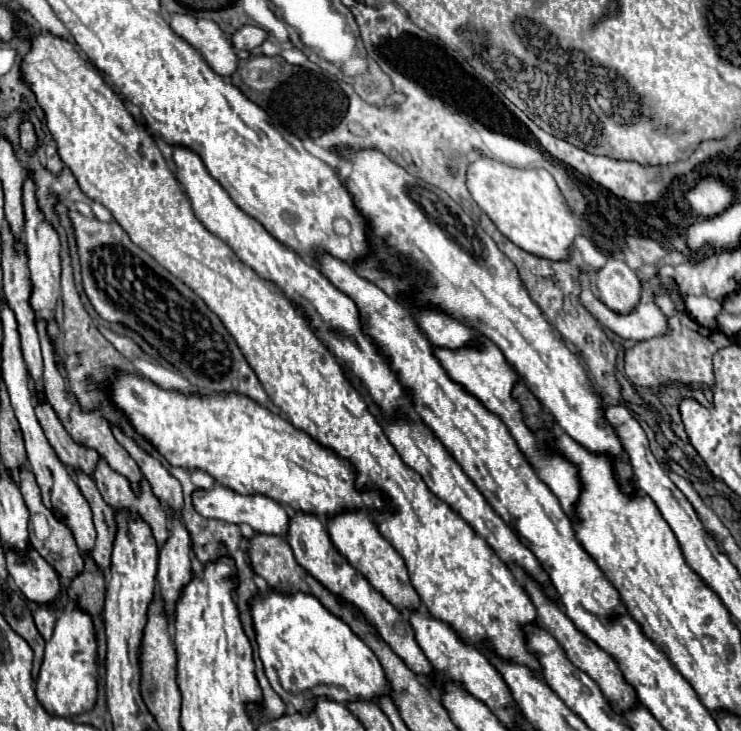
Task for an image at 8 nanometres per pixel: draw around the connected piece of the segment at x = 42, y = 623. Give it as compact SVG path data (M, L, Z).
M40 607L40 609L34 613L34 623L36 623L40 635L44 637L44 641L48 641L48 639L52 637L54 623L56 623L54 609L52 609L52 607Z

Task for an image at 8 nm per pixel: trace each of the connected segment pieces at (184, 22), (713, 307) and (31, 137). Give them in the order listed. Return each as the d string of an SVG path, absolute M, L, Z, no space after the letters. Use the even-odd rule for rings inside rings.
M172 13L170 27L186 39L194 49L202 53L208 65L222 77L228 77L236 69L236 53L226 33L210 19L198 19L192 15Z
M688 297L684 299L688 315L708 329L720 329L718 315L722 313L722 301L714 301L710 297Z
M24 121L20 125L20 143L24 149L32 149L36 145L36 135L34 135L34 129L28 121Z

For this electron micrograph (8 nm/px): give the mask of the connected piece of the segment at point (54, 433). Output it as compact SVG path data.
M44 401L44 405L36 405L36 417L46 433L46 439L50 441L52 449L56 451L58 459L74 473L76 469L82 469L86 475L92 477L96 465L98 465L98 453L92 449L86 449L70 439L70 435L64 431L62 423L58 421L54 409Z

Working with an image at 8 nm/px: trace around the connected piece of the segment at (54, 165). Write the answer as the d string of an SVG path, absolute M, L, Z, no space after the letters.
M46 147L46 157L48 157L48 161L46 161L46 169L52 171L52 173L60 173L62 167L64 167L64 163L60 161L60 157L58 157L58 153L56 153L54 147Z

